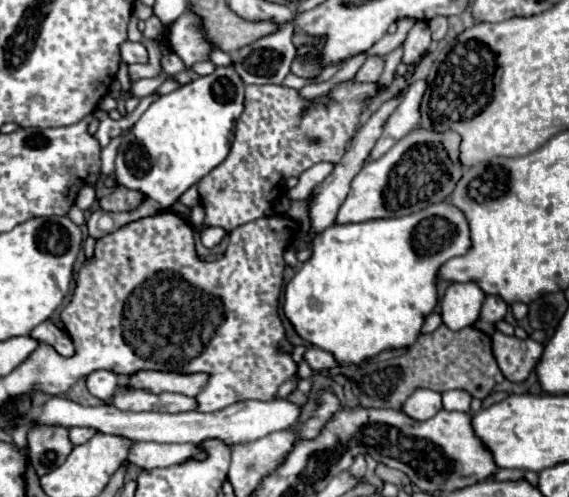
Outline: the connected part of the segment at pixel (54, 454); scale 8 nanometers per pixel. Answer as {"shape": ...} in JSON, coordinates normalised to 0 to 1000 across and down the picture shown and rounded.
{"shape":[[[65,849],[47,869],[47,897],[54,901],[51,926],[69,958],[79,958],[107,938],[128,901],[118,881],[118,861]]]}

